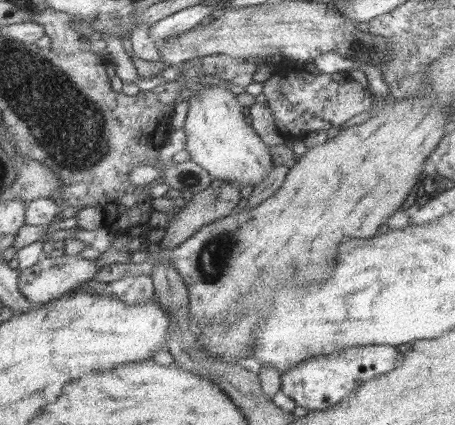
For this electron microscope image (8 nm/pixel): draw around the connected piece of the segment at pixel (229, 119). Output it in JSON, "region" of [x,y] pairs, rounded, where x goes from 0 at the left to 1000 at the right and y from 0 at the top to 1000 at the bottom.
{"region":[[[508,200],[492,205],[448,207],[426,202],[426,221],[413,233],[413,266],[402,296],[404,325],[411,327],[407,348],[422,379],[429,379],[440,393],[446,393],[468,419],[512,431],[523,445],[536,435],[563,438],[604,395],[604,379],[596,362],[591,341],[585,339],[563,311],[554,294],[541,289],[543,254],[527,247],[521,235],[523,212]]]}

